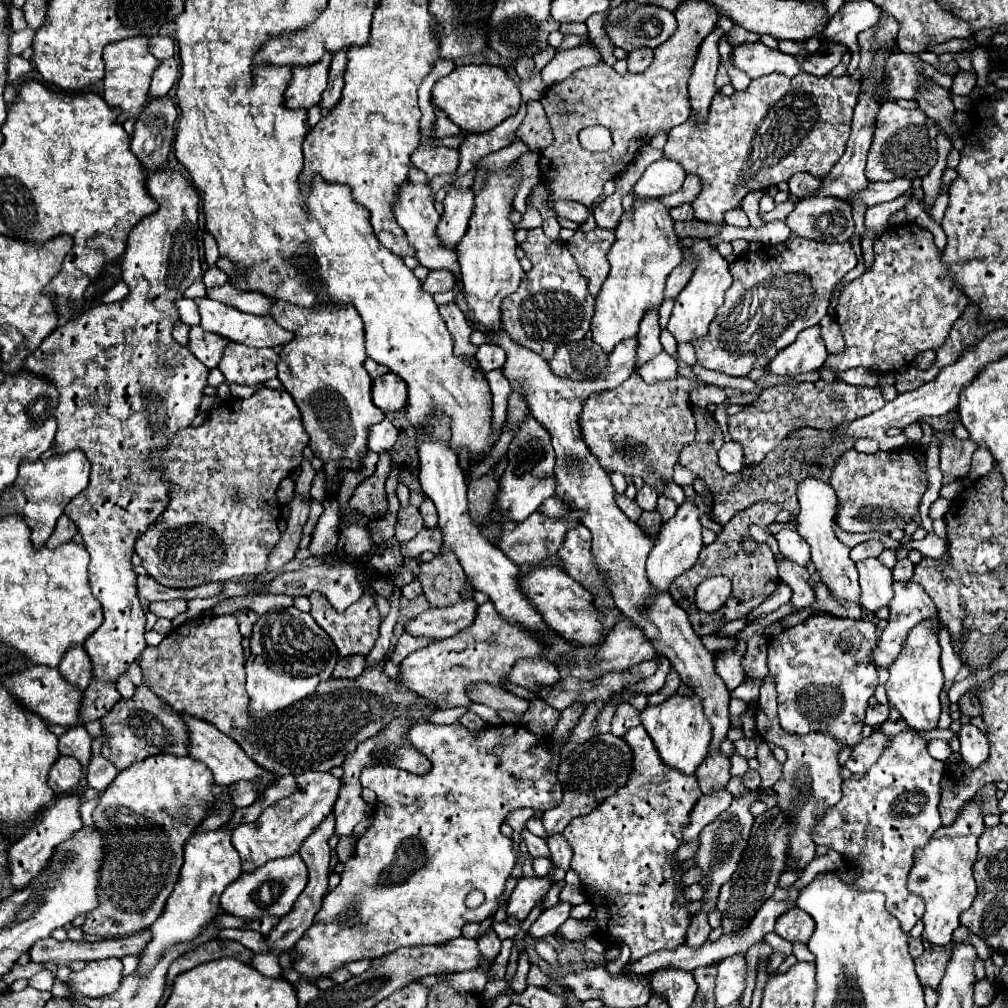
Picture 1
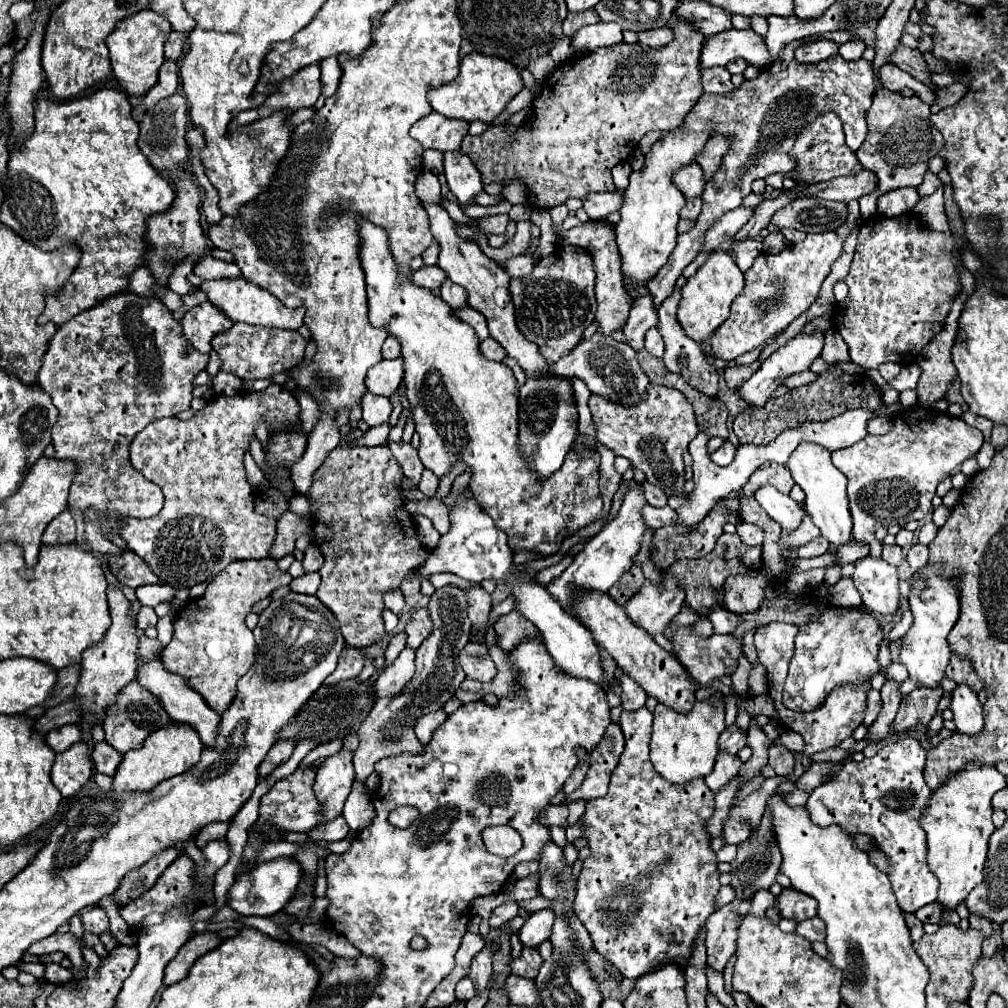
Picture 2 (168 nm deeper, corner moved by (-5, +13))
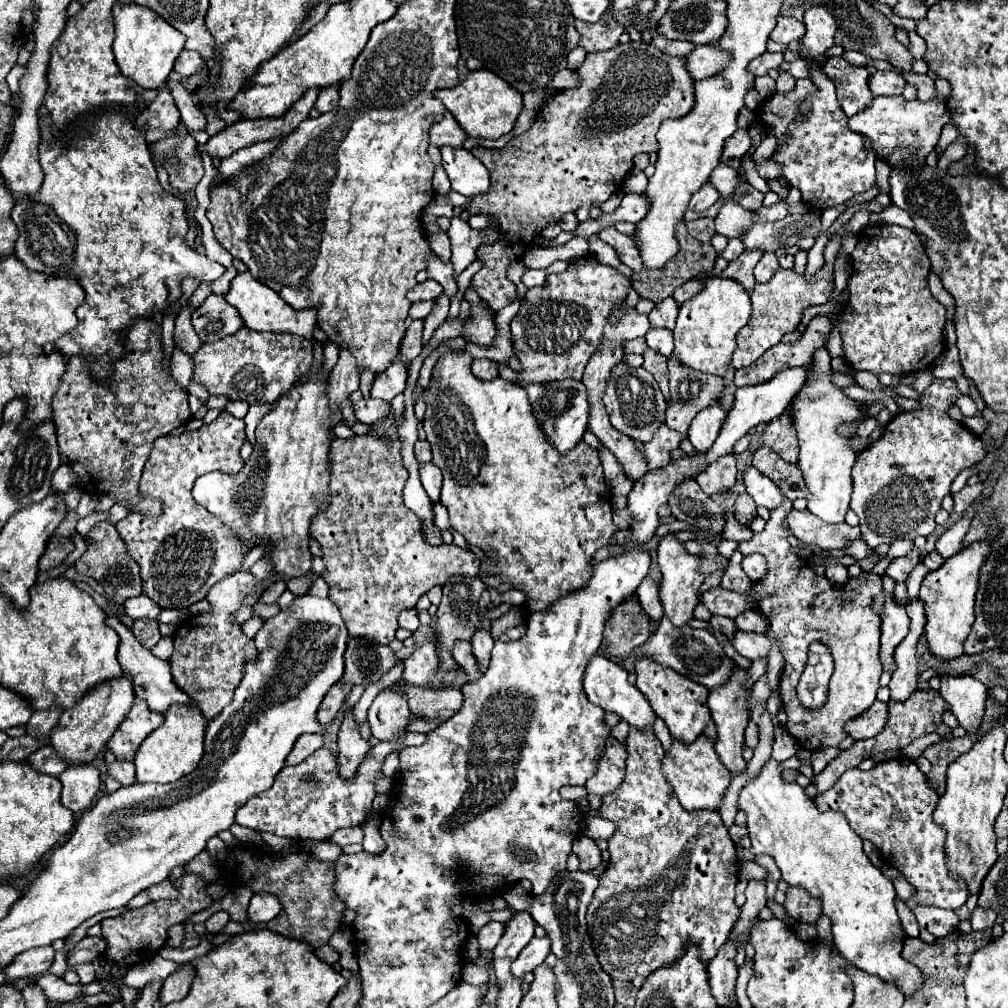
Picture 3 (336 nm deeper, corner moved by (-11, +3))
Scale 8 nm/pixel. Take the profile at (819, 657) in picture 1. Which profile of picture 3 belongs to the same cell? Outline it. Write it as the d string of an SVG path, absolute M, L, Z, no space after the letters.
M823 642L809 644L807 666L797 684L797 698L807 710L817 710L827 700L827 684L833 676L833 656Z

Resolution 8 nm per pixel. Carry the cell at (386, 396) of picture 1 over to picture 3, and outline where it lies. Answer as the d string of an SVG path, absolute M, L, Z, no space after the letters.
M393 362L385 372L377 374L371 386L371 398L391 402L395 396L403 394L407 382L407 366L403 362Z

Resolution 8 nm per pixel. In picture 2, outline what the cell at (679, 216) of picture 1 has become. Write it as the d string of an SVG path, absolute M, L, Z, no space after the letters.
M691 198L691 200L687 200L687 204L683 206L683 210L681 210L681 218L685 218L685 220L697 220L697 216L699 216L699 212L701 212L701 198Z

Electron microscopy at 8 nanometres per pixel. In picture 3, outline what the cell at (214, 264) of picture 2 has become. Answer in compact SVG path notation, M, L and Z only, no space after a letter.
M111 108L101 112L95 120L77 128L69 140L43 140L39 154L45 172L43 186L35 196L17 198L11 214L19 228L15 256L31 270L53 276L75 276L79 280L85 290L85 302L77 308L79 324L59 338L55 346L65 356L87 356L91 374L95 374L97 380L105 380L111 370L111 360L123 354L119 332L123 332L131 320L139 316L151 318L157 310L167 308L181 296L179 284L183 278L193 276L203 282L213 282L227 270L185 246L183 238L189 230L185 204L161 188L143 132L121 110Z

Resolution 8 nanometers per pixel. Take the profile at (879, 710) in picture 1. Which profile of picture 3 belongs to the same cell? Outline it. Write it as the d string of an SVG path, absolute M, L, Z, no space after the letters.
M877 700L867 712L863 712L859 718L855 718L855 720L851 720L851 722L847 724L847 732L849 732L849 736L855 738L855 740L873 738L873 736L877 736L877 734L883 730L883 726L887 724L887 716L889 716L887 704Z

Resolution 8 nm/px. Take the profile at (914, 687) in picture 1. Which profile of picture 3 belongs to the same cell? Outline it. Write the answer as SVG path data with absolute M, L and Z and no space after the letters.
M975 542L969 548L945 560L945 564L939 570L929 572L923 578L919 600L923 602L923 608L925 608L925 618L927 618L925 638L927 638L927 646L933 656L951 660L963 654L963 642L975 620L973 604L975 604L975 594L977 594L979 568L985 562L987 554L989 554L989 544Z

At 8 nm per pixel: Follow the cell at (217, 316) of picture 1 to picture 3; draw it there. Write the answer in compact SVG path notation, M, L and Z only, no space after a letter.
M249 272L237 274L231 280L231 288L225 294L225 300L239 310L245 326L251 330L257 330L257 332L291 332L291 334L297 334L301 338L313 340L313 330L317 326L315 308L307 308L307 310L291 308L289 304L285 304L285 300L281 296L275 296L275 292L271 288L257 282Z

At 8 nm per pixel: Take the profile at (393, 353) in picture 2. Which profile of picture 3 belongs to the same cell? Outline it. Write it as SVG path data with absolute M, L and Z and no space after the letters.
M413 320L407 326L405 338L403 338L401 348L399 348L399 354L405 360L415 360L419 356L419 352L421 352L421 332L423 332L423 320Z

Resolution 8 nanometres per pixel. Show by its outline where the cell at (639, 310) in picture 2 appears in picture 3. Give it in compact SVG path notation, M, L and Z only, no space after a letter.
M671 296L665 298L663 302L655 304L655 308L649 312L651 328L673 330L675 328L675 320L677 320L677 312L679 312L679 306L677 306L677 302Z

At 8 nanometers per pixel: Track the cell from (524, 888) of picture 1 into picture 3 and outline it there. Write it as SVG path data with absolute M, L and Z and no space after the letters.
M489 922L481 928L481 932L477 934L479 938L479 946L481 950L493 950L499 942L499 938L503 936L505 932L505 924L503 922Z

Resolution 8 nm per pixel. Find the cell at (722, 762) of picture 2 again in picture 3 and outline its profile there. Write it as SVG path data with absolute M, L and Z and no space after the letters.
M737 668L737 672L731 676L731 680L723 686L717 686L709 692L709 710L711 710L711 718L717 724L717 742L715 742L715 750L719 754L721 764L731 772L731 776L737 776L745 770L747 762L741 756L743 750L743 732L745 726L749 722L749 714L747 714L747 698L749 692L743 692L743 684L745 684L745 670Z

